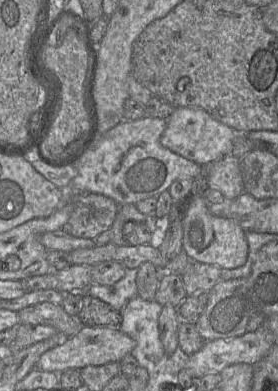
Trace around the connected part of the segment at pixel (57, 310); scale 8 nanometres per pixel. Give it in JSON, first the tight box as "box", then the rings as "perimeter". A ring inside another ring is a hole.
{"box":[18,302,84,337],"perimeter":[[[42,302],[31,305],[18,312],[20,323],[32,325],[49,325],[65,337],[75,336],[84,324],[78,316],[70,316],[62,305]]]}

